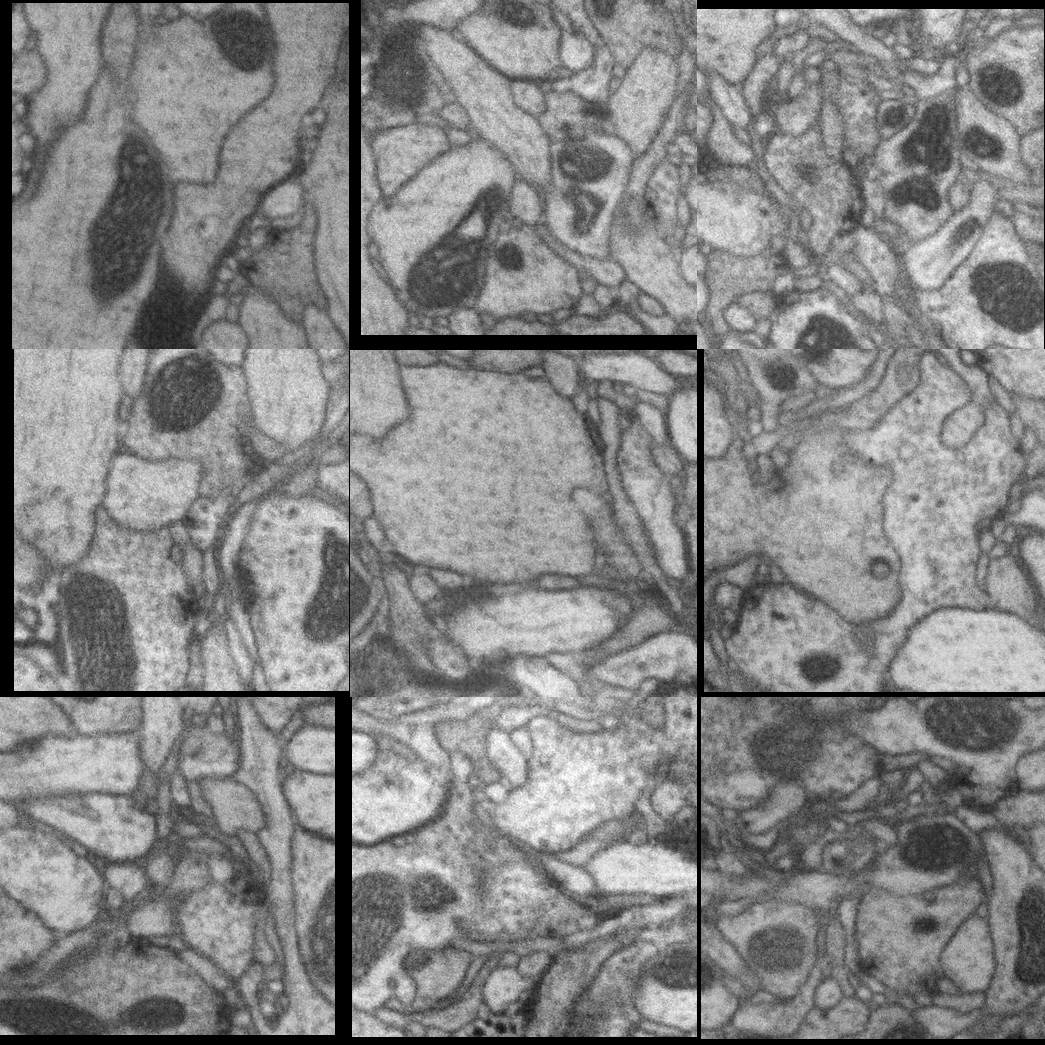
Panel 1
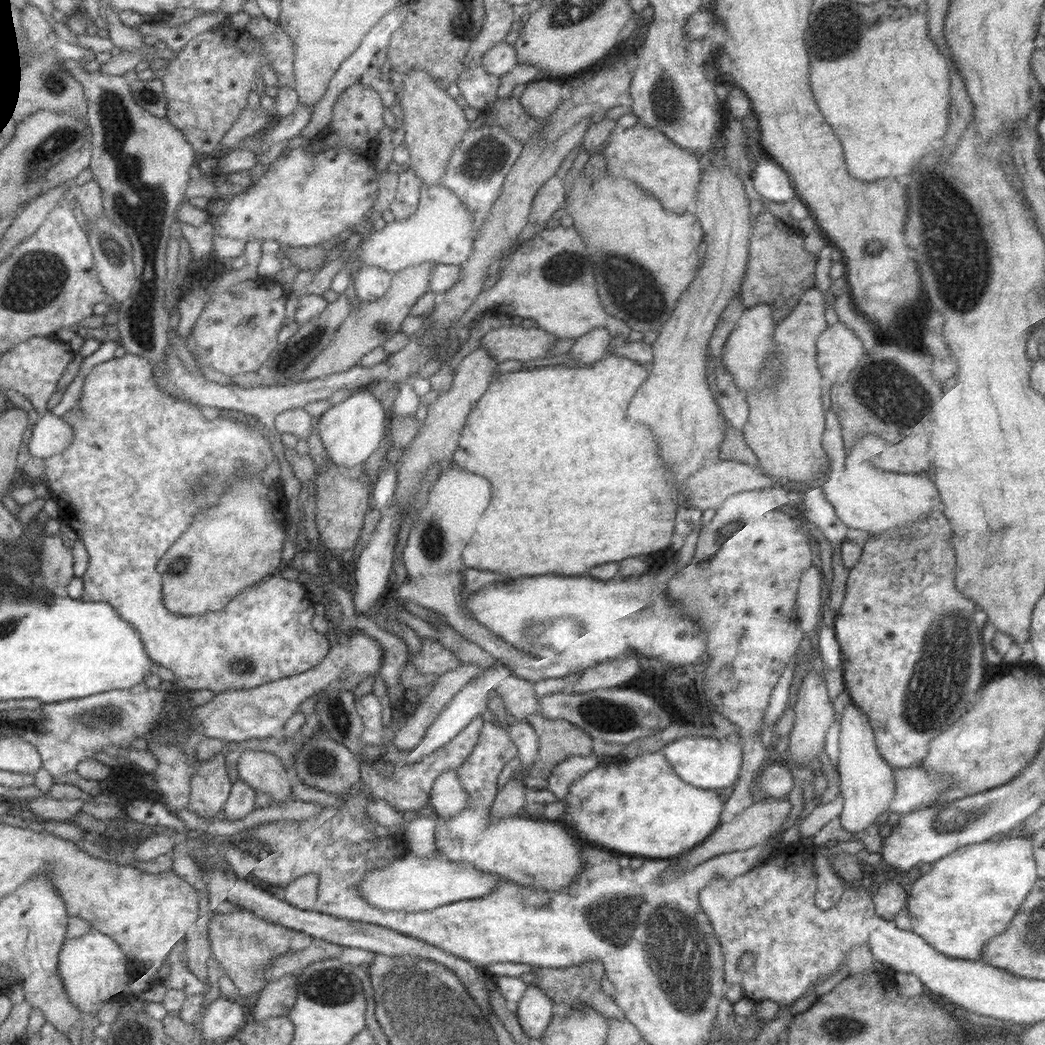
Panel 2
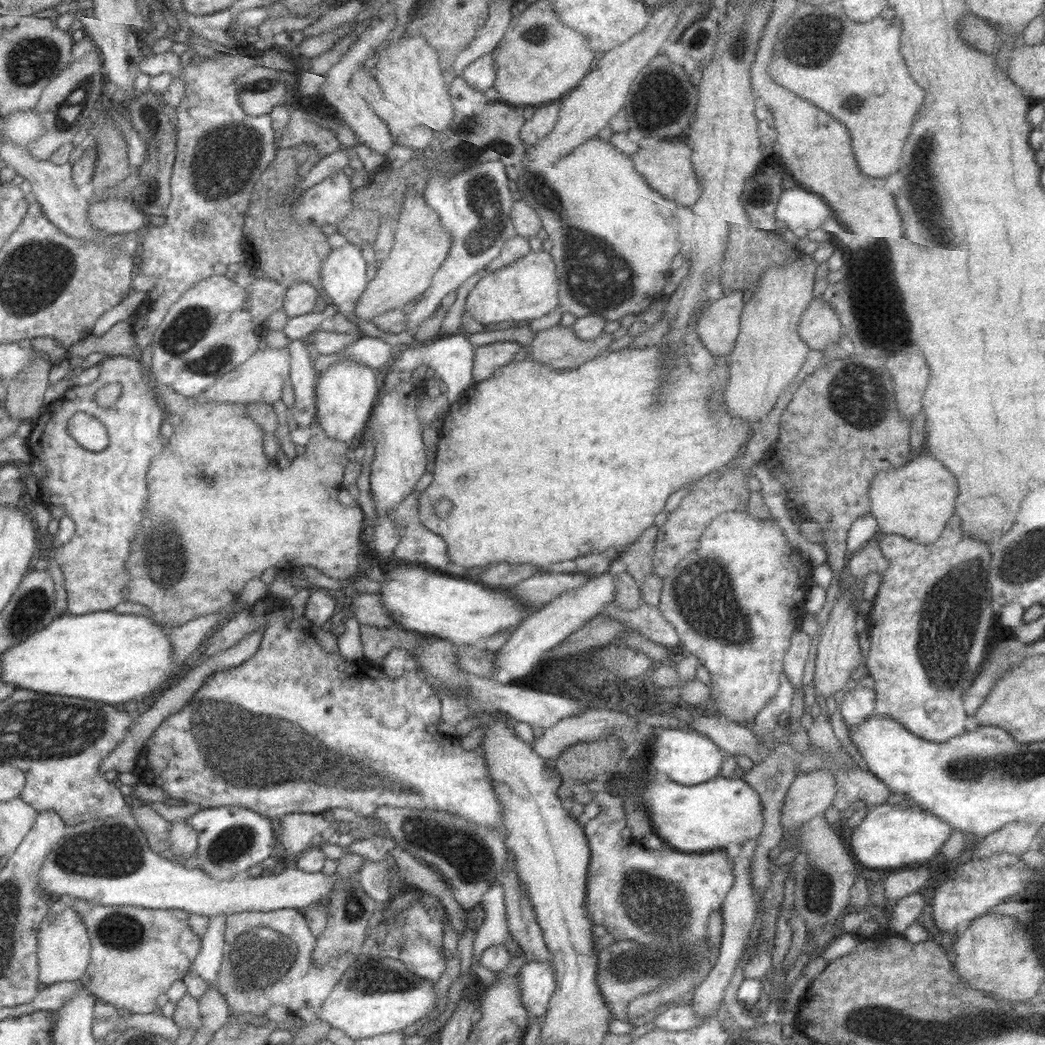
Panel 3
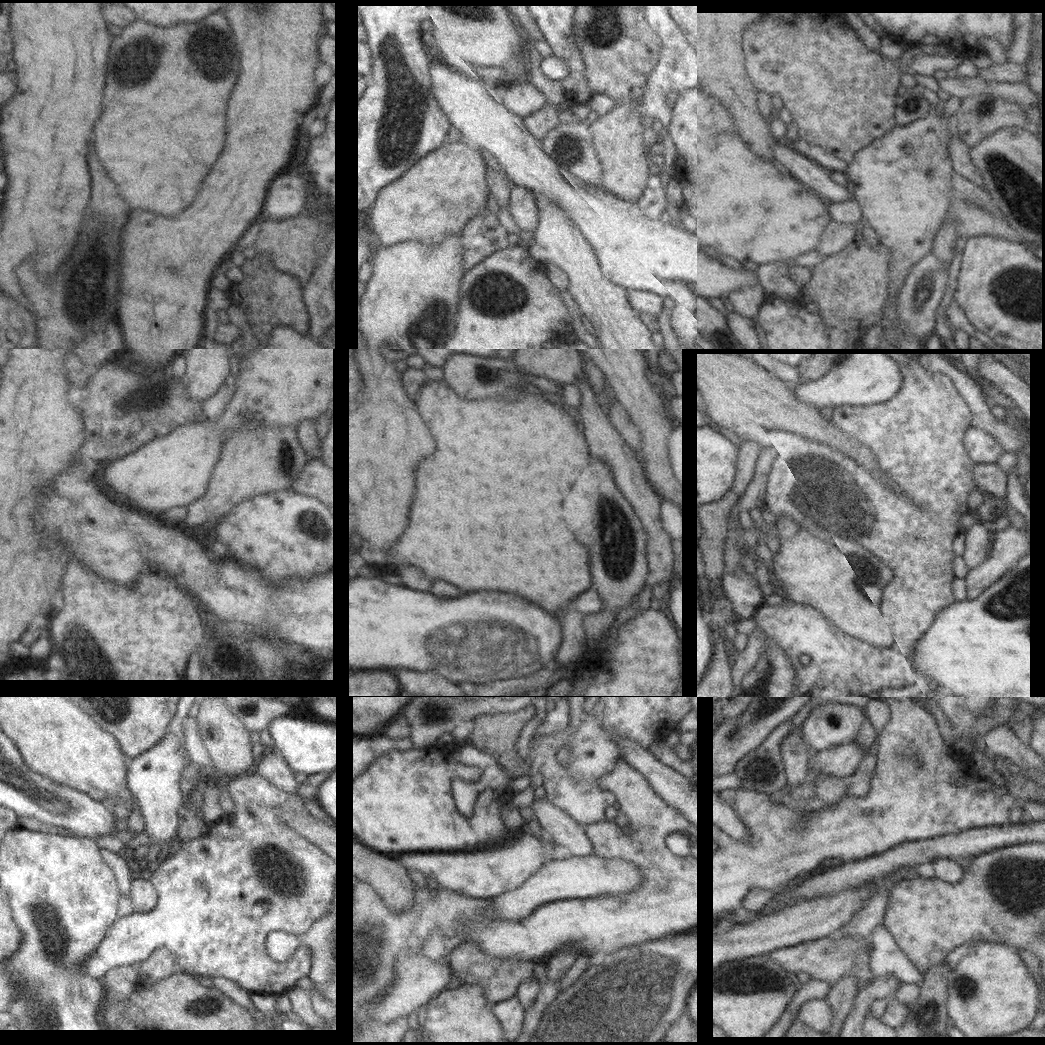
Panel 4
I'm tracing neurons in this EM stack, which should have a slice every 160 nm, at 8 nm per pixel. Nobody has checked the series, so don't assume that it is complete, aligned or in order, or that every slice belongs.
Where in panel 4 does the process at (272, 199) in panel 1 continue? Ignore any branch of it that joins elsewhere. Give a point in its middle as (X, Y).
(286, 196)

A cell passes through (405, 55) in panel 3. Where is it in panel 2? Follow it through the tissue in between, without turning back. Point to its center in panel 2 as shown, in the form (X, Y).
(434, 123)

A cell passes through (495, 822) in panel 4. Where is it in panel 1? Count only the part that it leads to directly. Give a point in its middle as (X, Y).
(396, 796)

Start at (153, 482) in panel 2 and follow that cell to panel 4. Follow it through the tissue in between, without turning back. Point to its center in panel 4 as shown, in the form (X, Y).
(917, 437)

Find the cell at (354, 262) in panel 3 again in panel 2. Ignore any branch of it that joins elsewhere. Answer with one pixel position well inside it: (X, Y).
(372, 283)

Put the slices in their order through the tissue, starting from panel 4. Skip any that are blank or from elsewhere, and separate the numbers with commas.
4, 2, 1, 3

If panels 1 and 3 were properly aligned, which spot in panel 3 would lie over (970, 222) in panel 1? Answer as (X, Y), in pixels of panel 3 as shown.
(62, 211)

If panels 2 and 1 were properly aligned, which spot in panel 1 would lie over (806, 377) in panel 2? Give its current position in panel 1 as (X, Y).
(263, 379)

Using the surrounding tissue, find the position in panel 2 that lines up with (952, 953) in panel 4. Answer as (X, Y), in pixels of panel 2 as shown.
(127, 942)

